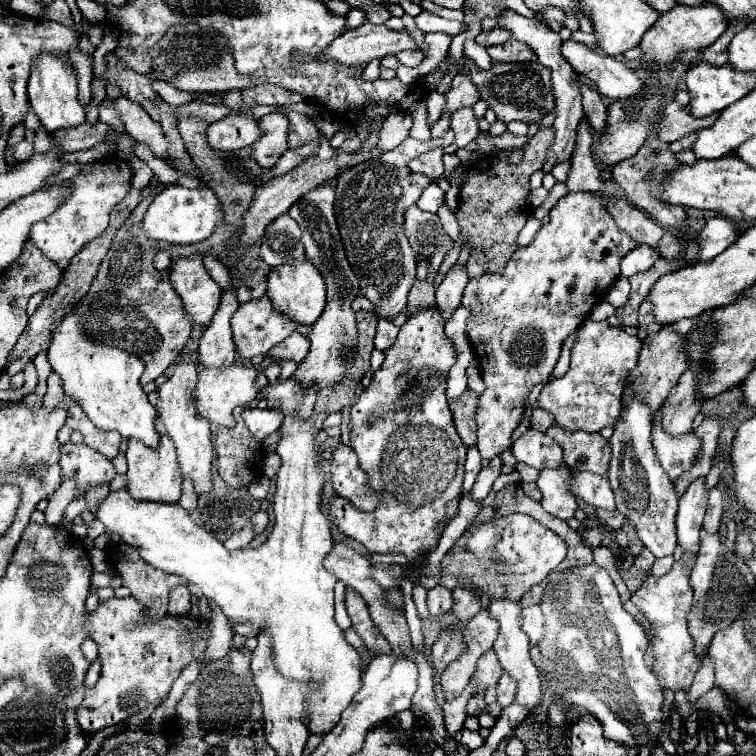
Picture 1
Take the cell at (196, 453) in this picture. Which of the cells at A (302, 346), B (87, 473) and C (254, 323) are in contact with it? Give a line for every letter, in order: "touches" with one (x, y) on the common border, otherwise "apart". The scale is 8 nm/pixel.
A: apart
B: apart
C: apart

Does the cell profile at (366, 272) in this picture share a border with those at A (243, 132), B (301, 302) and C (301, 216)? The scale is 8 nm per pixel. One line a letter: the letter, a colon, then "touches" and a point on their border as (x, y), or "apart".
A: apart
B: apart
C: touches (344, 247)

